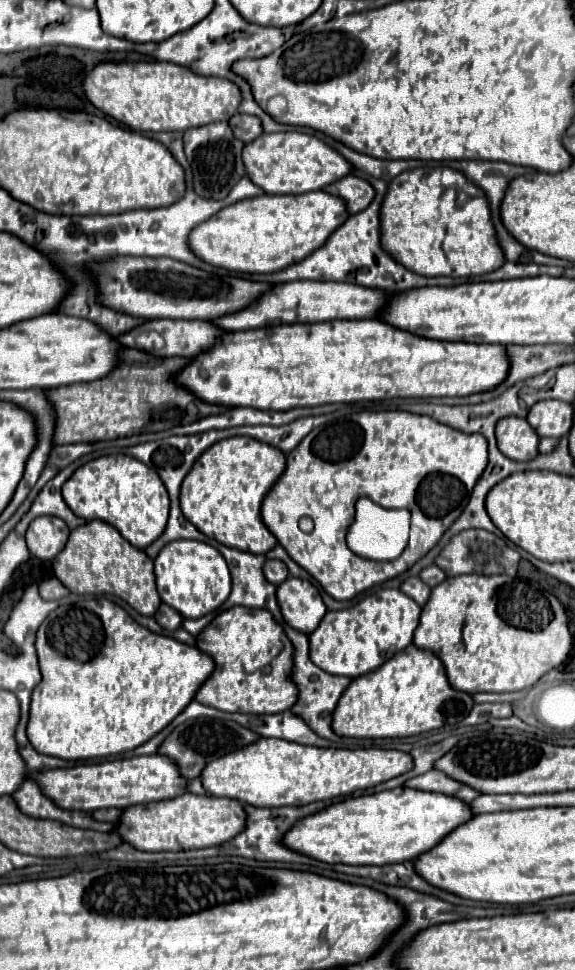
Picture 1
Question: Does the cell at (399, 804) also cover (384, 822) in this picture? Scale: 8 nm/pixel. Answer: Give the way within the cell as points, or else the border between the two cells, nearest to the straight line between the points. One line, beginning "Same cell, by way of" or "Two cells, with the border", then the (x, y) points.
Same cell, by way of (388, 806), (388, 816)

